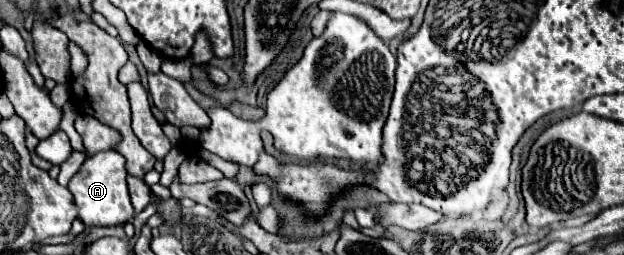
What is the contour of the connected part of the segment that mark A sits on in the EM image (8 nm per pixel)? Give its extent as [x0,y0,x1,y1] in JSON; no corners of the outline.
[68,149,134,225]

